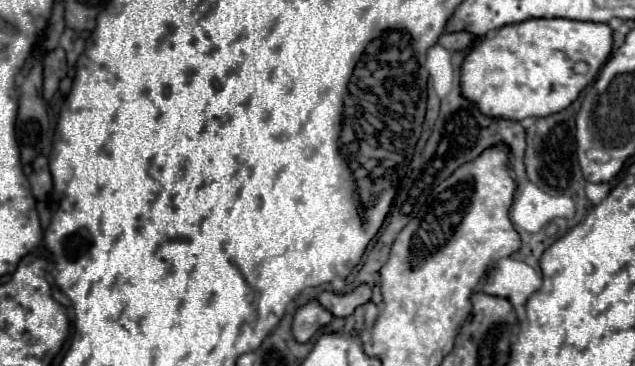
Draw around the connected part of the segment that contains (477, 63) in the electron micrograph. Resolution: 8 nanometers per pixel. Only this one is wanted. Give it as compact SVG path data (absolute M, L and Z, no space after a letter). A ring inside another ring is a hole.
M530 18L518 24L508 24L494 32L490 38L476 42L472 52L466 56L462 64L462 90L466 98L472 98L484 110L484 114L492 118L508 118L508 120L524 120L524 118L540 118L548 114L556 114L568 108L578 94L590 84L608 54L612 52L612 28L608 24L598 22L580 22L568 18ZM586 62L590 68L586 74L576 74L574 64Z

